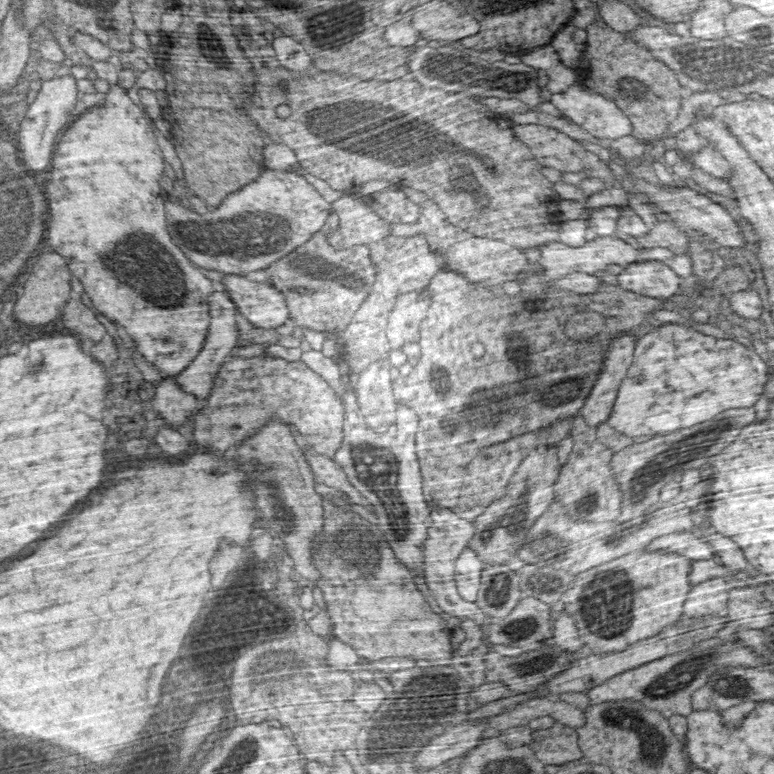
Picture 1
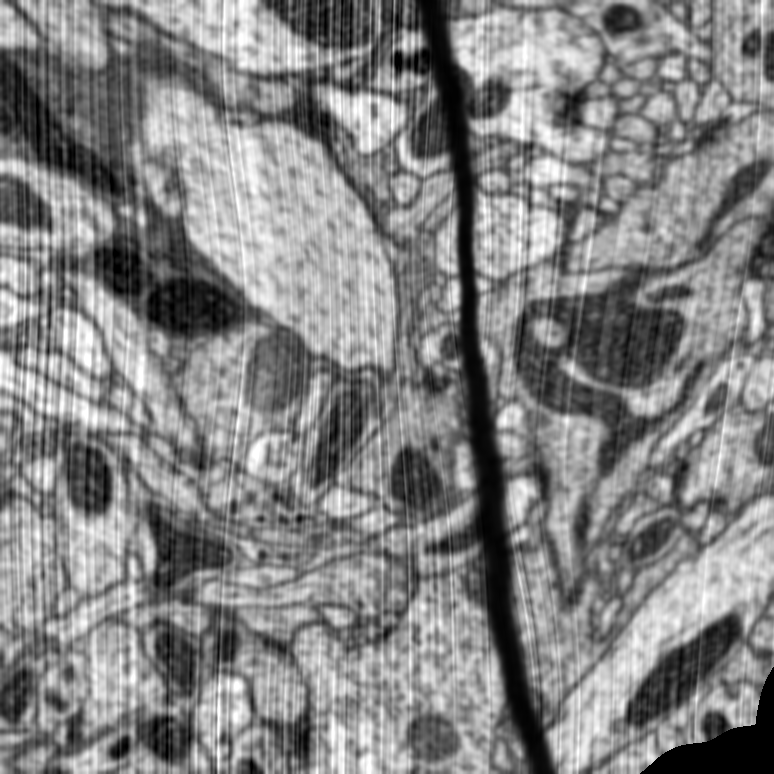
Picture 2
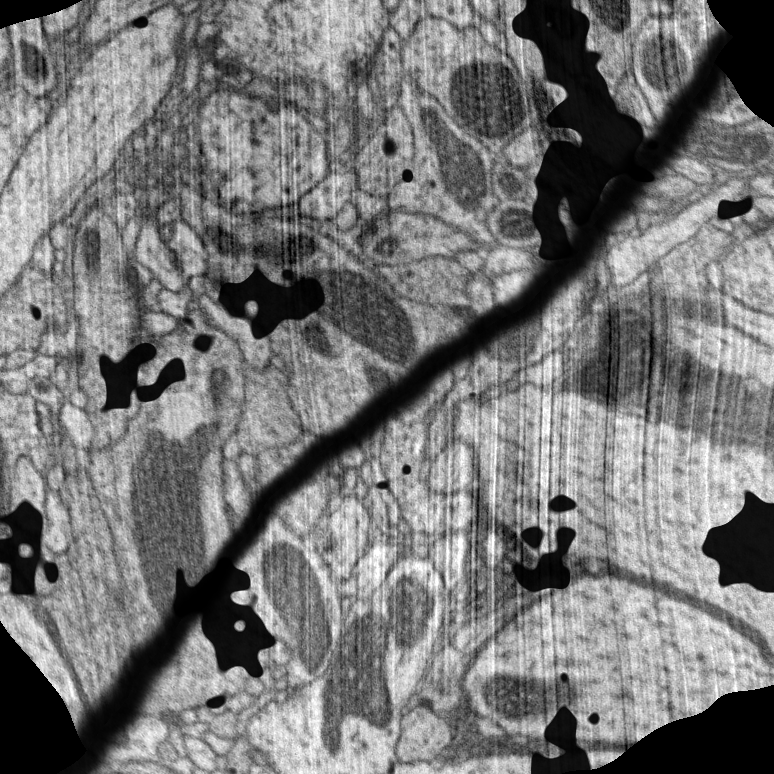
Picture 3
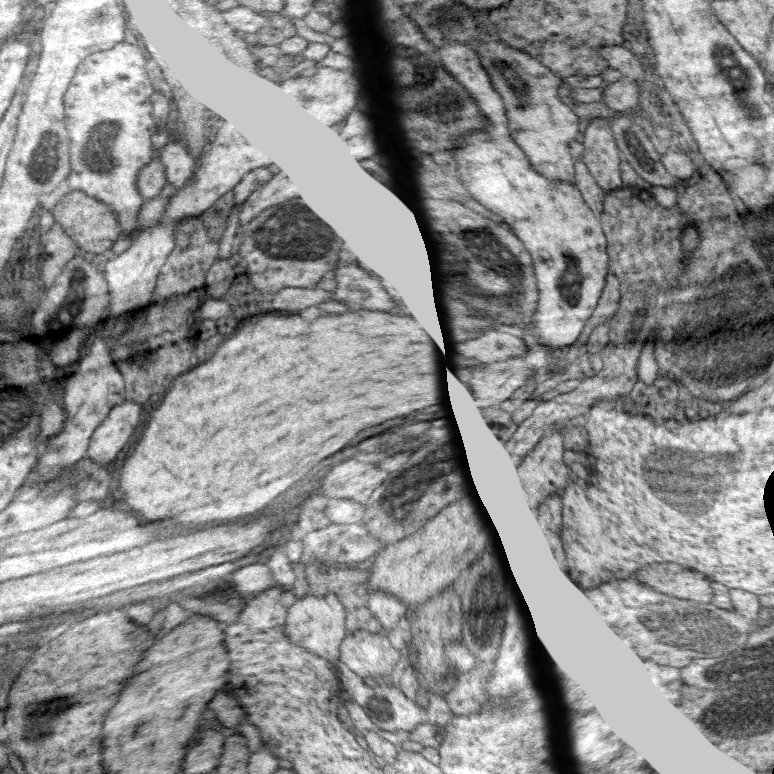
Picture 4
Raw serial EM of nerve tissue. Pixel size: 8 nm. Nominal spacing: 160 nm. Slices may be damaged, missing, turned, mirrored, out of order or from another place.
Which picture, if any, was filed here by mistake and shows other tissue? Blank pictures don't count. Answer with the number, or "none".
none

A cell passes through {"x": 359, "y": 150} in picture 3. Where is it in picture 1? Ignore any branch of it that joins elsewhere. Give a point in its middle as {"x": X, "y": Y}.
{"x": 584, "y": 481}

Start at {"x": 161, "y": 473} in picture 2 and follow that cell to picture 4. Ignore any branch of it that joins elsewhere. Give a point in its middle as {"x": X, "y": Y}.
{"x": 722, "y": 321}

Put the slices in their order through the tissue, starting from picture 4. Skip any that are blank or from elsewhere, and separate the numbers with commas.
4, 2, 3, 1

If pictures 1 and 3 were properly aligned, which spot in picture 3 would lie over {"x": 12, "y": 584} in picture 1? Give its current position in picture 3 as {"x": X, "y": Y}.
{"x": 727, "y": 605}

